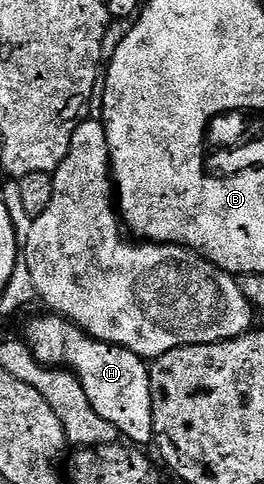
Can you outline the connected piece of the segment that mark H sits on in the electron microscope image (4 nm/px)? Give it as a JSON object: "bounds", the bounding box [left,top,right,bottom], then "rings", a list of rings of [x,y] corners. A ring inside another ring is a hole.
{"bounds":[22,314,154,446],"rings":[[[55,314],[36,316],[24,328],[22,339],[34,358],[45,368],[63,368],[78,378],[90,406],[104,419],[105,425],[117,428],[125,441],[136,446],[153,443],[154,414],[150,394],[149,365],[143,356],[116,344],[107,344],[86,335],[71,320]]]}

